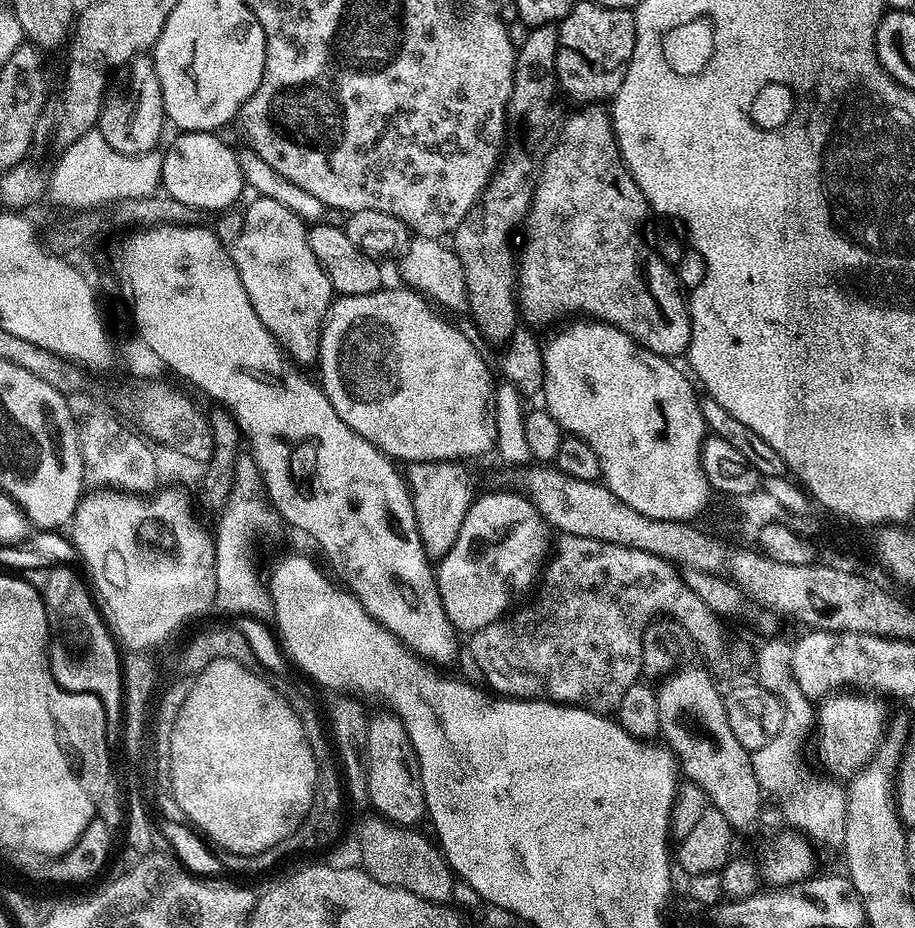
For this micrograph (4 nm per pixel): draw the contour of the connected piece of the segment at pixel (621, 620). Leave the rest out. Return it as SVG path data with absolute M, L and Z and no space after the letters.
M561 535L559 539L554 544L554 555L543 569L538 584L540 593L525 608L517 607L490 622L490 626L482 626L482 630L471 633L469 640L472 641L467 651L474 662L478 662L484 684L493 693L514 700L550 700L554 704L571 704L591 712L615 713L626 690L641 679L644 632L657 618L674 618L691 632L692 644L700 647L701 654L713 669L724 668L731 662L732 644L724 633L725 621L716 616L690 586L686 586L677 565L654 554L646 554L646 550L614 546L610 542L598 542L598 538Z

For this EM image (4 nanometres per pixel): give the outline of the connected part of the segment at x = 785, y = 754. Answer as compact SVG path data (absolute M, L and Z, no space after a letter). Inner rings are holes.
M768 638L763 641L760 653L756 656L755 683L761 684L770 694L774 694L784 703L784 717L782 730L766 742L758 751L752 753L754 774L758 778L761 789L765 793L773 792L775 803L779 804L785 814L785 825L805 835L813 842L821 840L824 844L839 845L844 839L846 830L846 802L847 791L840 788L835 779L827 775L819 776L812 772L808 760L804 757L804 747L808 744L808 731L813 731L814 716L808 713L810 701L798 690L798 682L792 680L792 644ZM836 783L836 784L835 784Z

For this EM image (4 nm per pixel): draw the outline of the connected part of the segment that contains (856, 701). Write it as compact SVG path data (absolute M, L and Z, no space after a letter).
M838 694L819 705L820 756L833 777L851 778L872 761L886 735L886 716L879 699L868 694Z

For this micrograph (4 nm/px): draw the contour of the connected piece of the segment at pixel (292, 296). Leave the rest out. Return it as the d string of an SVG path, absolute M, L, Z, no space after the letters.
M265 196L253 201L249 208L243 209L242 234L238 242L230 245L230 259L236 267L237 276L242 278L242 286L246 286L246 294L250 298L250 306L254 306L254 314L262 318L262 326L270 330L272 337L297 365L315 365L320 359L320 335L324 332L324 322L334 299L332 283L322 270L318 258L314 258L314 250L310 250L305 221L300 220L298 214L294 214L286 206L282 206L282 202L274 202Z

